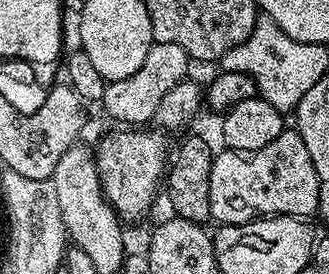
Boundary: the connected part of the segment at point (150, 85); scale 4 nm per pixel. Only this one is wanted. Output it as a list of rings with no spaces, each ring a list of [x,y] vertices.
[[[155,41],[148,51],[148,59],[140,63],[140,71],[128,79],[111,81],[107,84],[104,95],[100,102],[101,108],[106,108],[106,113],[114,121],[123,121],[121,124],[126,127],[142,127],[145,121],[154,121],[156,107],[160,107],[160,102],[176,83],[187,80],[186,73],[192,66],[192,58],[184,47],[179,47],[176,43],[160,43]]]

